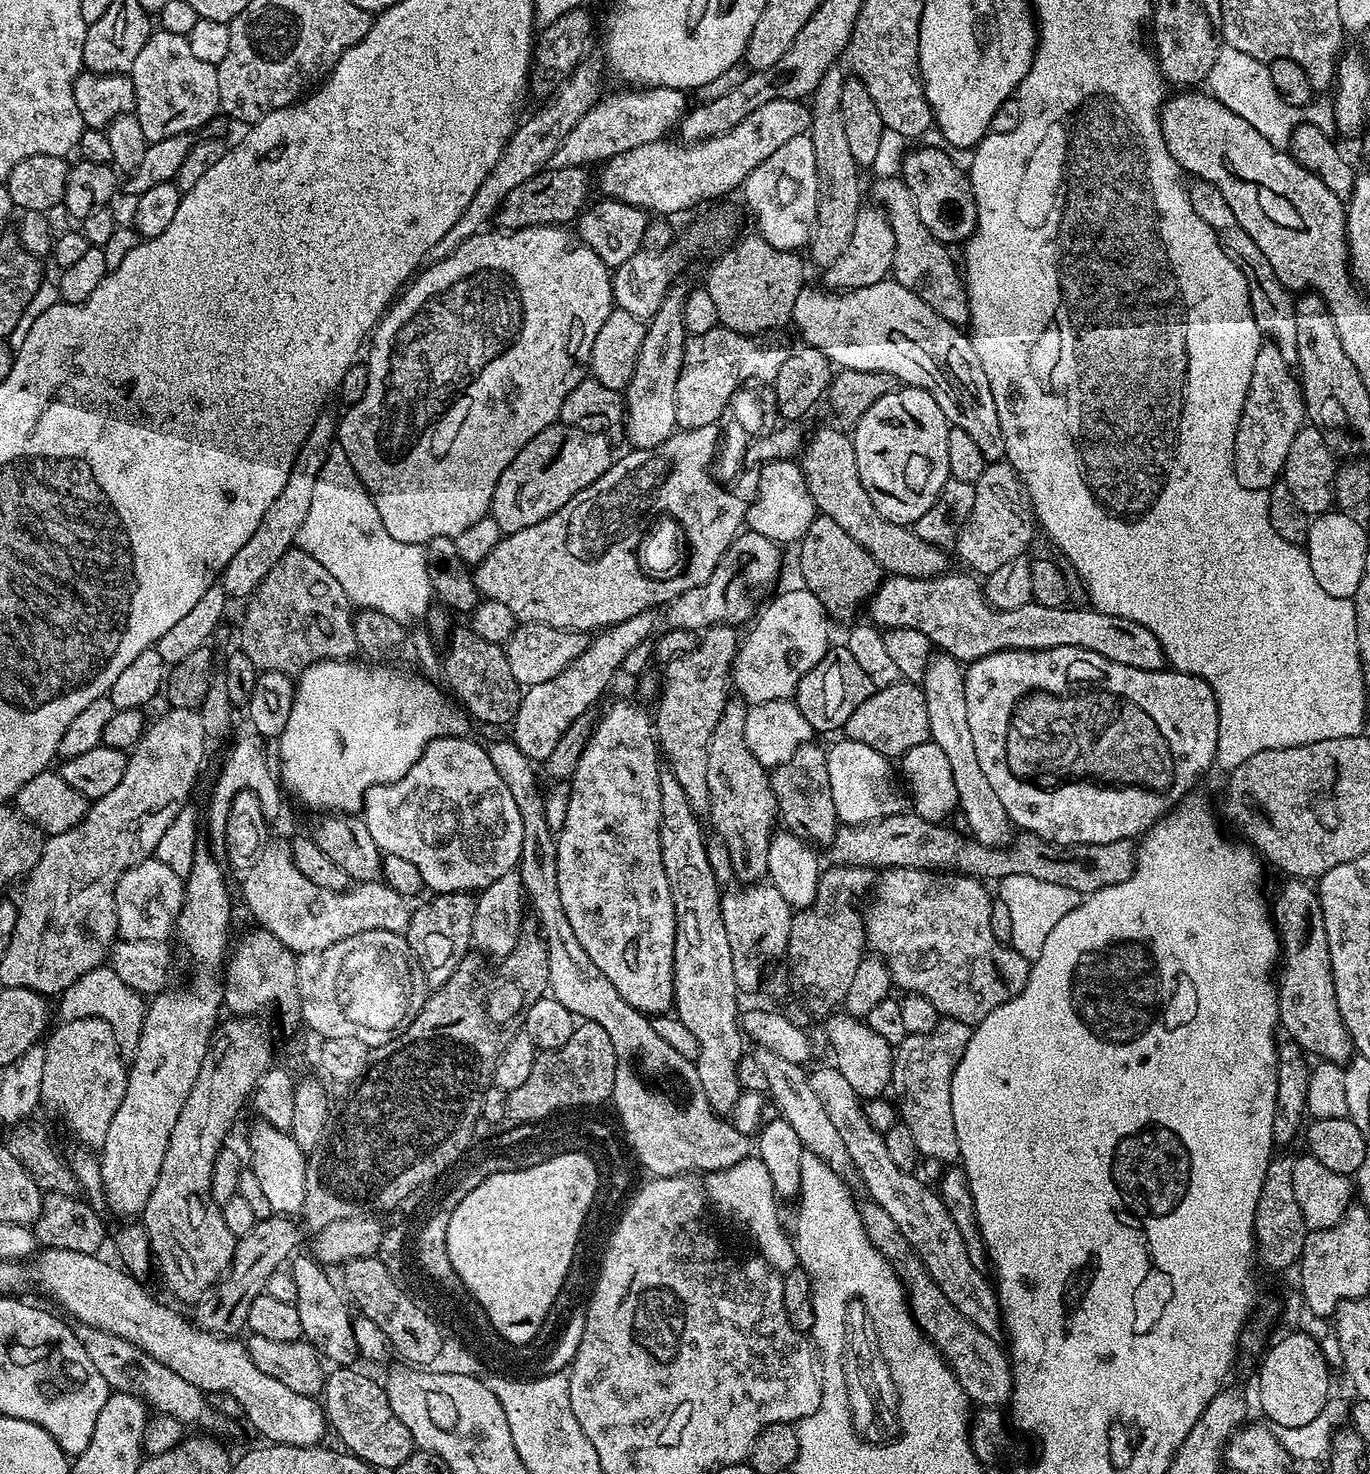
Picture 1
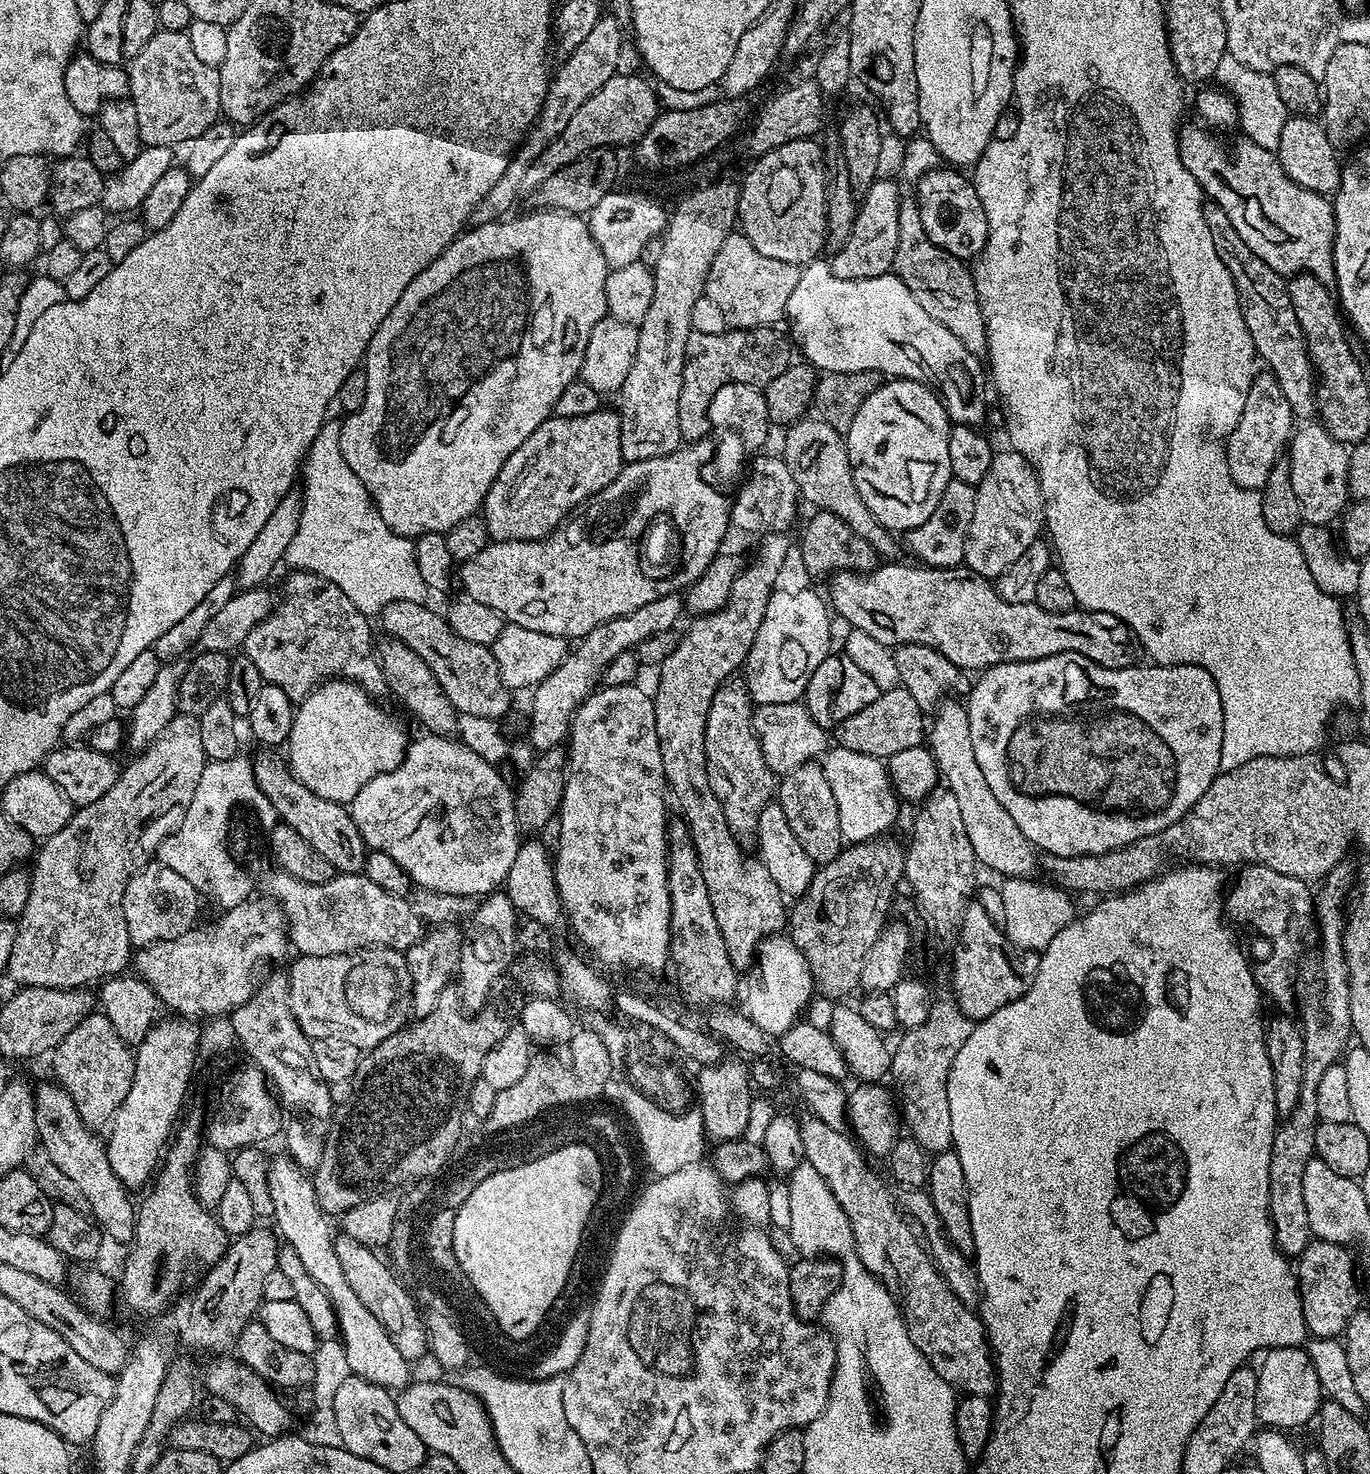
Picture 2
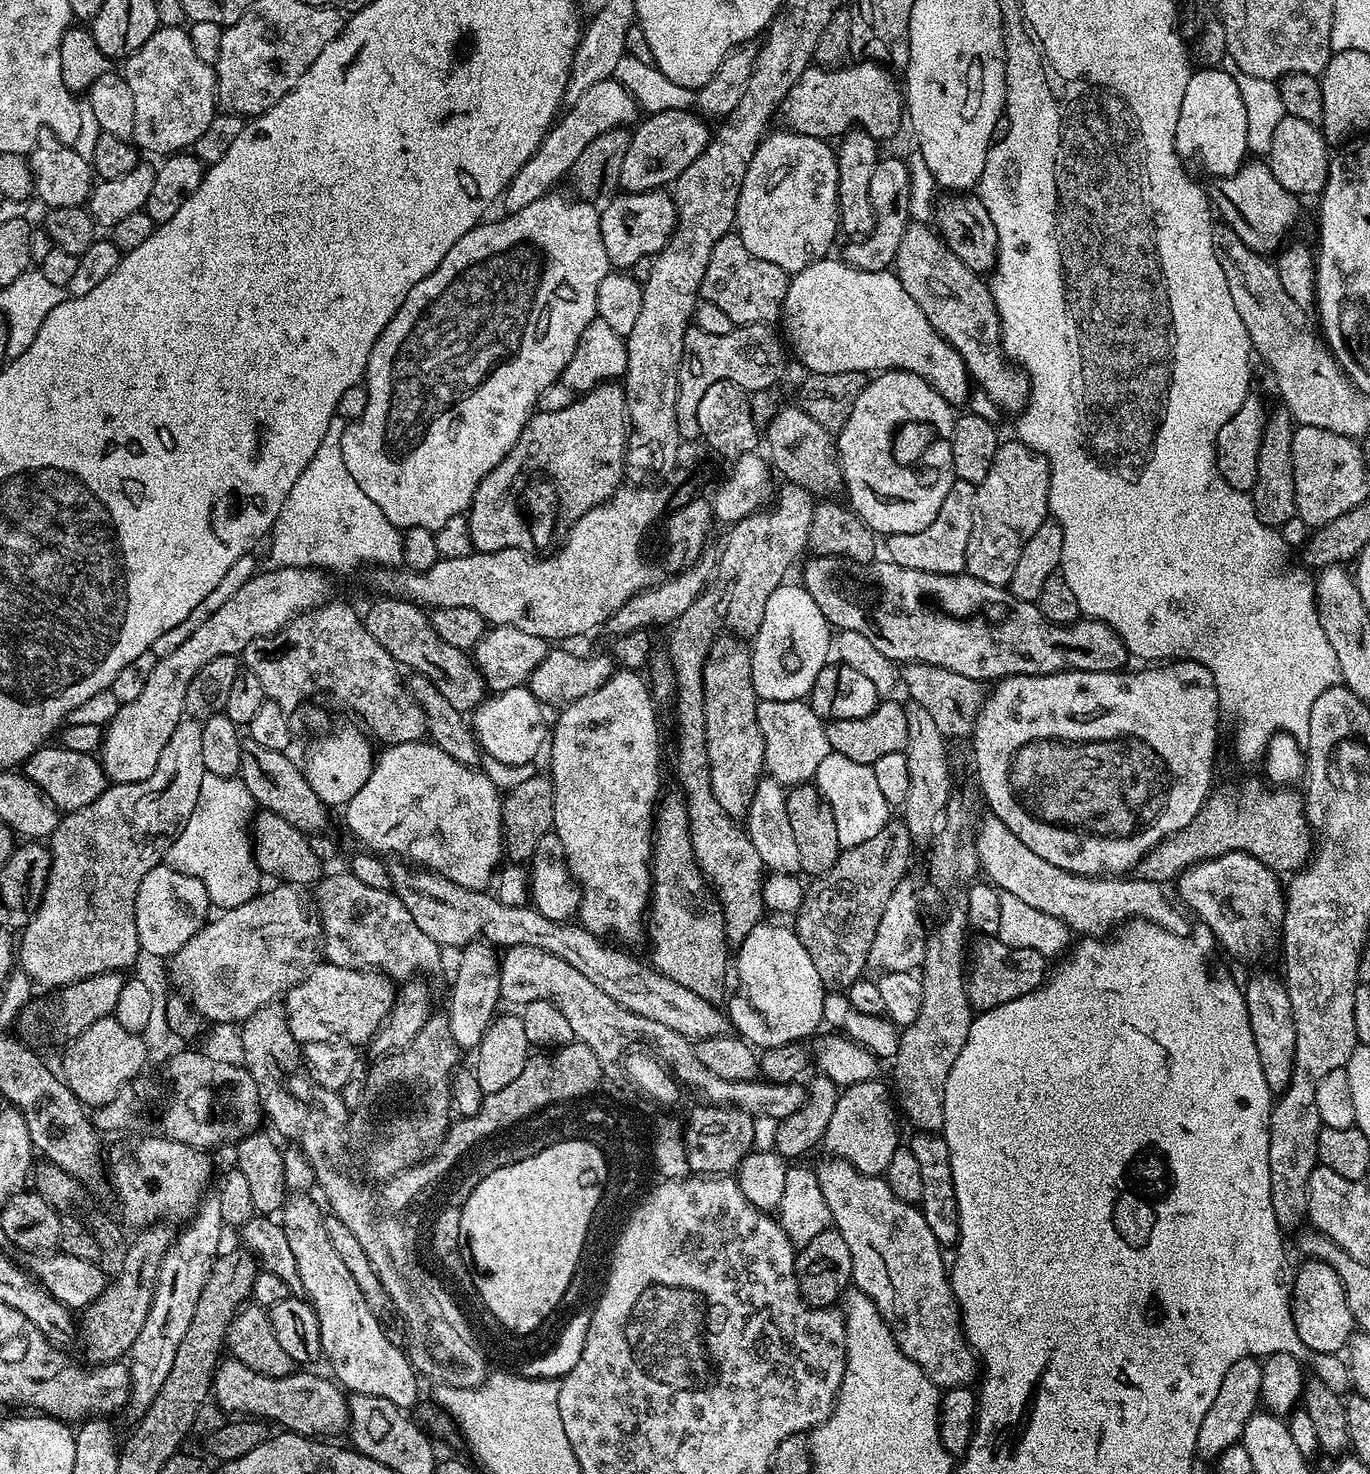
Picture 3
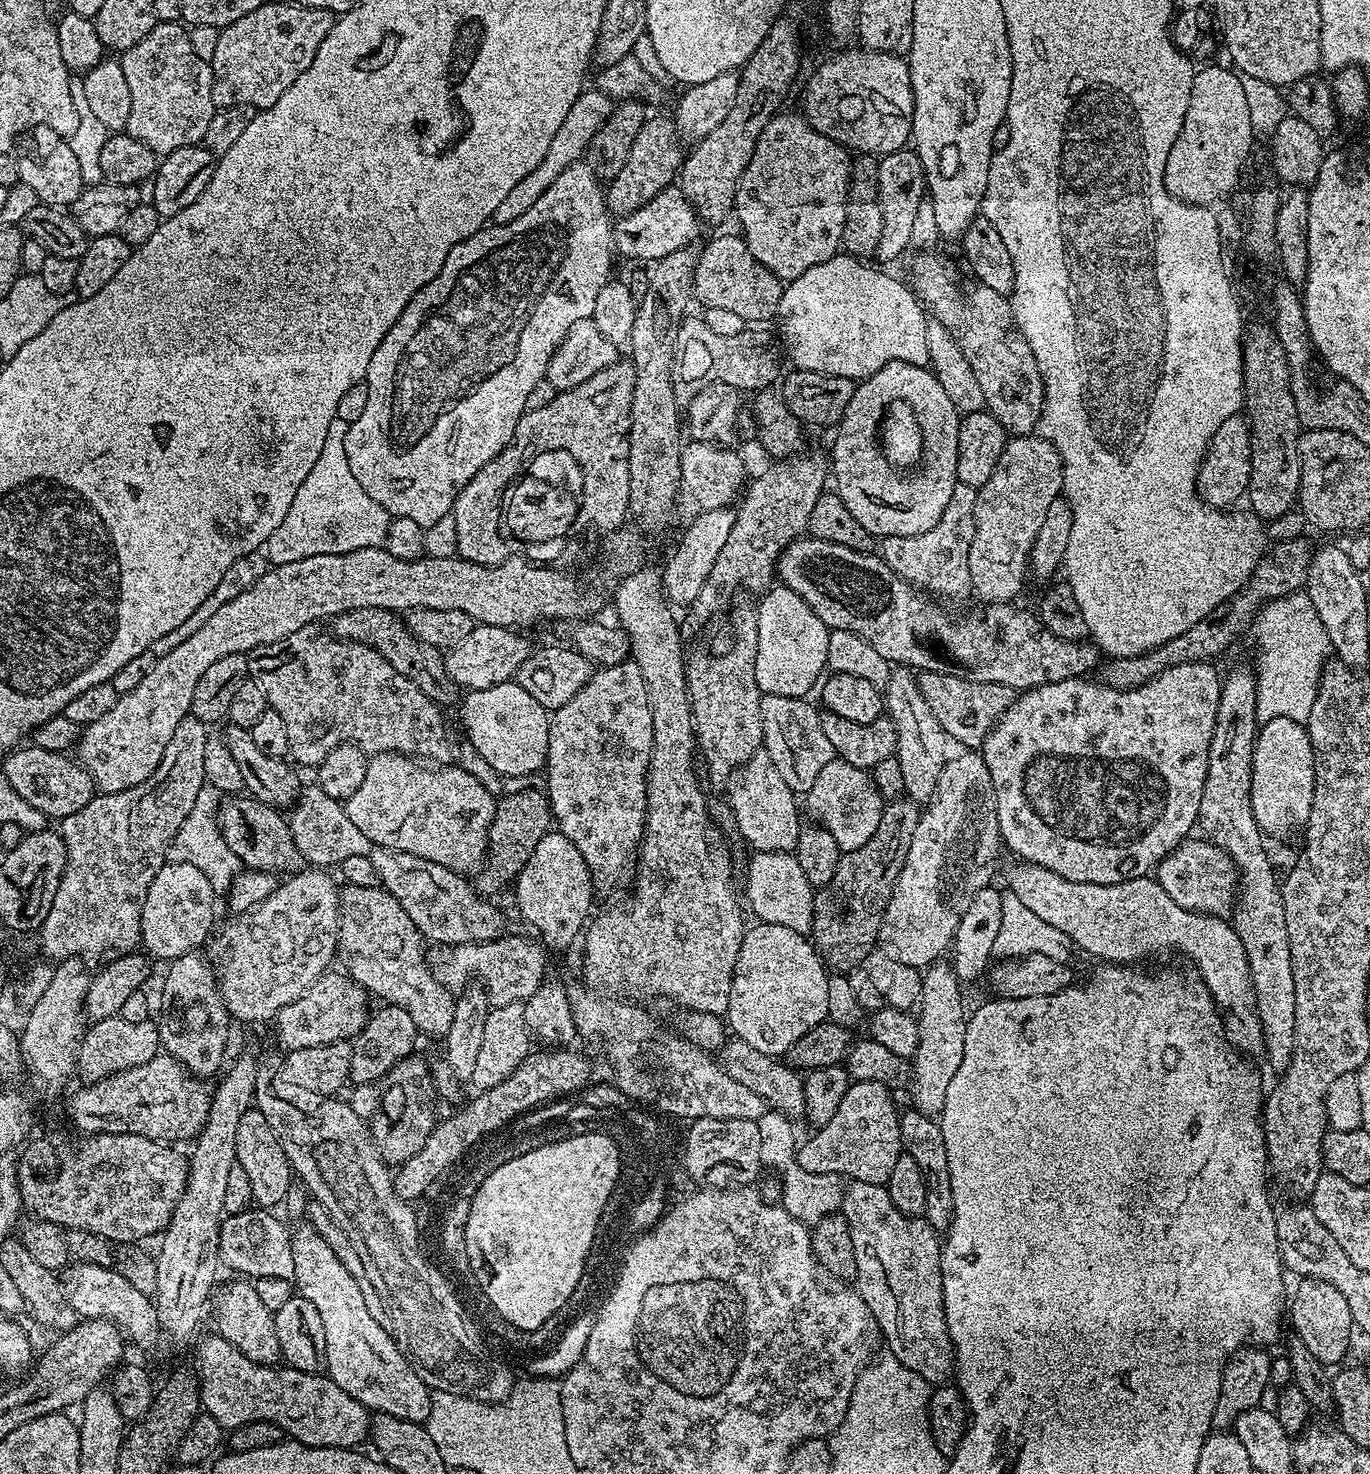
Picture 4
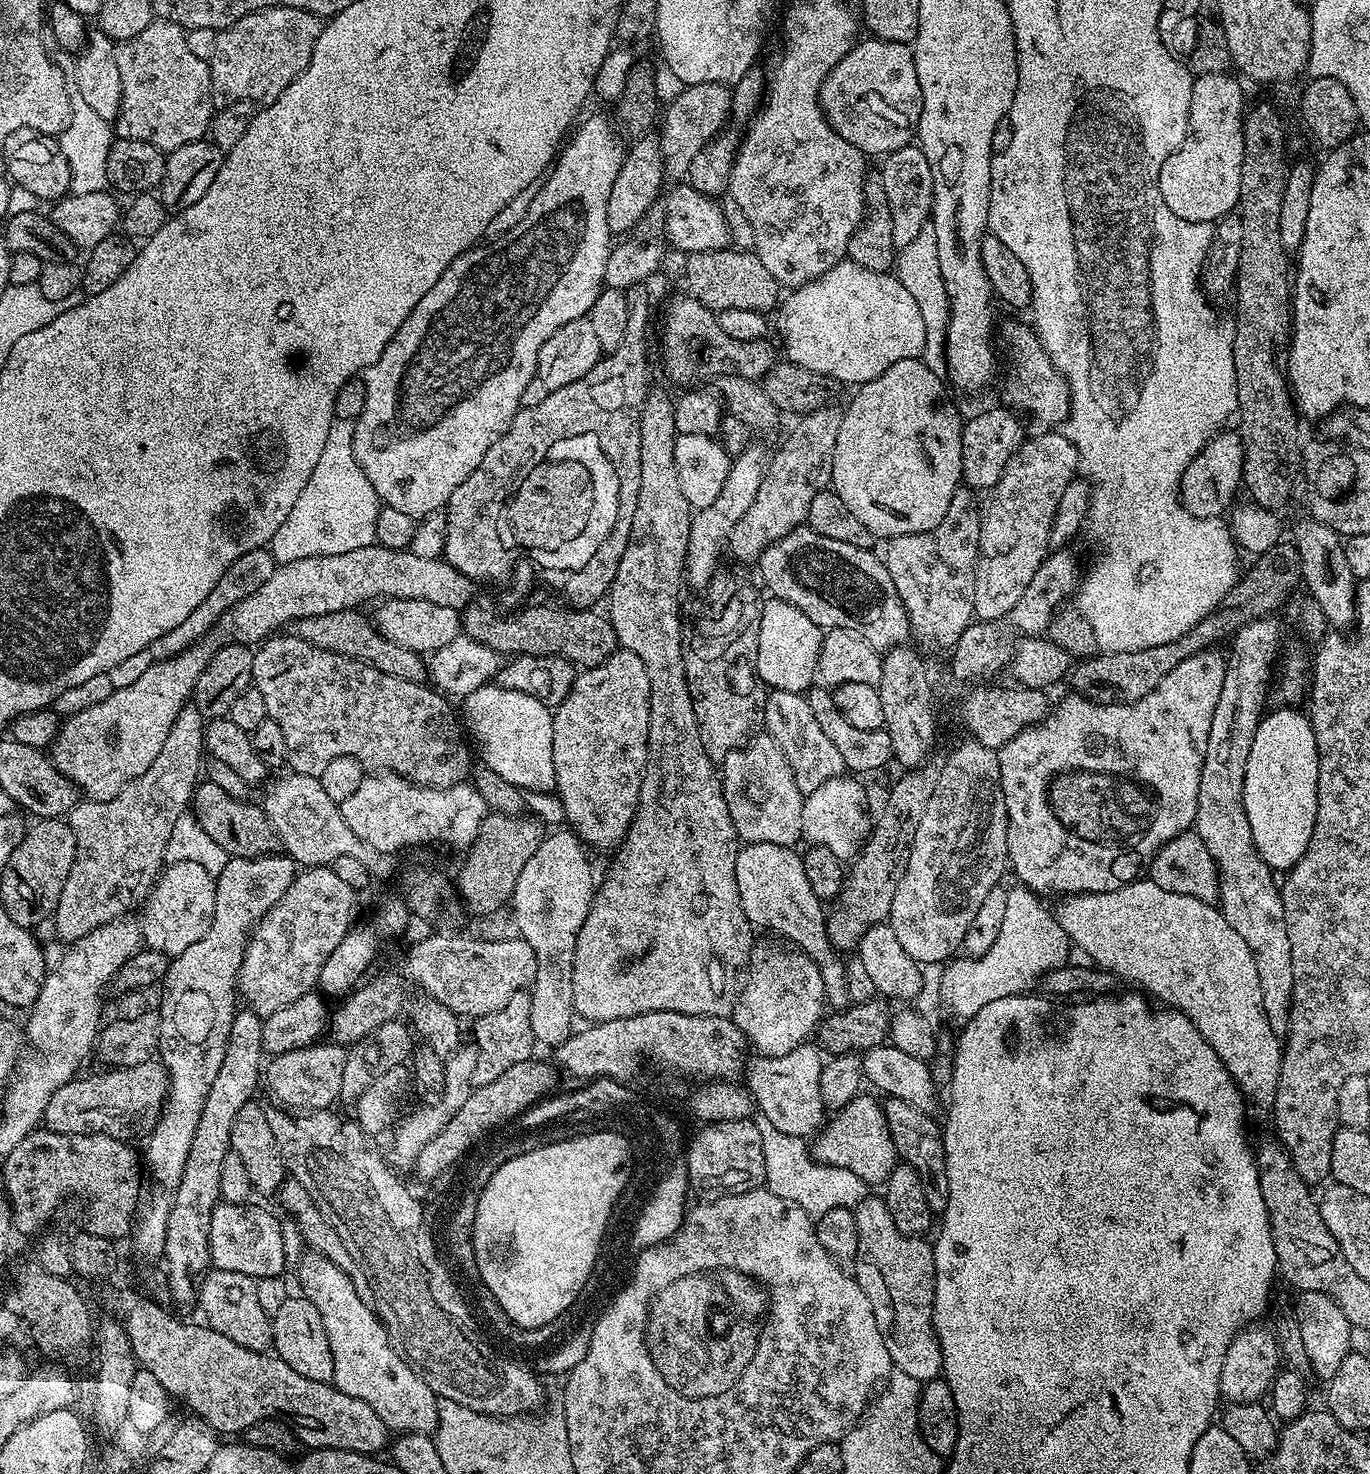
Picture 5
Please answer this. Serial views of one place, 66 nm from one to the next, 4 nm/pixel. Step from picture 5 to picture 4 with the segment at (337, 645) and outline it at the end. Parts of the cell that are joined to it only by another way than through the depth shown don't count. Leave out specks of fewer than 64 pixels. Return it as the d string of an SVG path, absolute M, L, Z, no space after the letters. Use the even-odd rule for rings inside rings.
M355 608L335 617L331 621L330 628L339 640L353 640L378 650L378 654L382 654L382 658L386 658L386 662L390 662L390 666L398 670L398 674L415 682L437 704L447 706L447 704L457 703L458 685L448 676L446 660L441 649L430 646L413 636L408 631L407 623L397 613L385 608Z

